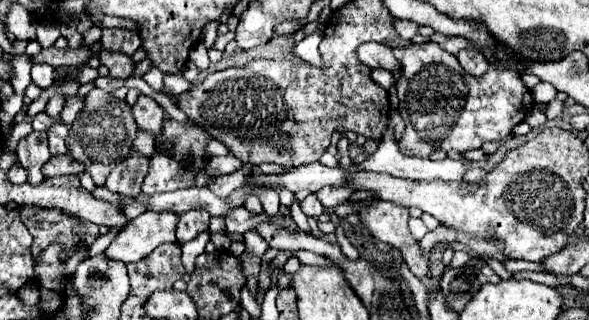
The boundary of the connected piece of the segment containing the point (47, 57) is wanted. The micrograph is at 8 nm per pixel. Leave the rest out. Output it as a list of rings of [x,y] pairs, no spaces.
[[[82,46],[82,48],[42,48],[38,54],[30,56],[32,64],[50,64],[50,66],[76,66],[86,62],[88,58],[94,56],[92,46]]]

